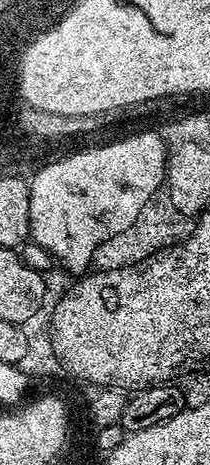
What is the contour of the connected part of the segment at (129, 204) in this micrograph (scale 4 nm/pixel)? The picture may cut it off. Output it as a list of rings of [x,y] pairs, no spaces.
[[[138,131],[122,141],[61,157],[57,165],[43,166],[29,181],[31,241],[45,248],[62,270],[81,269],[89,261],[93,245],[101,237],[125,229],[137,217],[141,201],[153,193],[153,185],[165,178],[165,171],[159,169],[161,154],[157,137]]]

